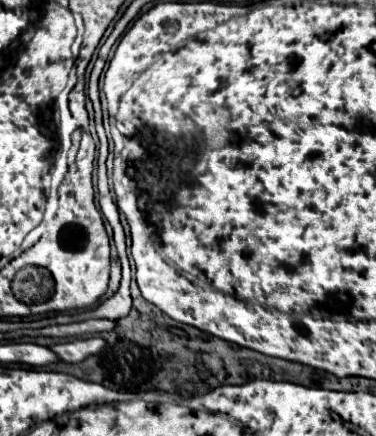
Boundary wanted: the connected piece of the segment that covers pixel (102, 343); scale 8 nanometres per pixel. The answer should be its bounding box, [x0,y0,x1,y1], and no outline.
[52,336,106,362]

